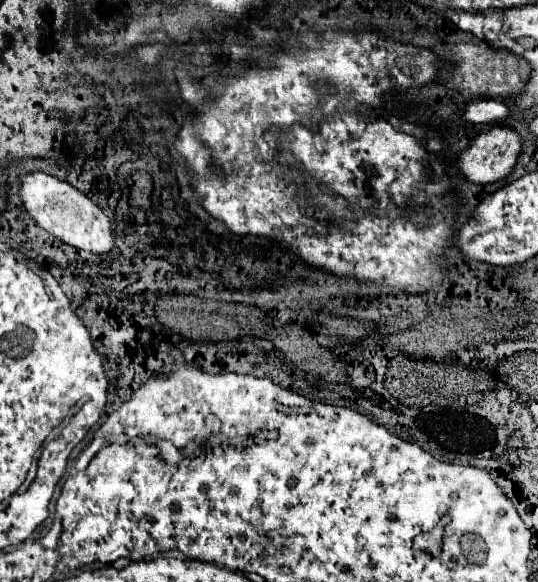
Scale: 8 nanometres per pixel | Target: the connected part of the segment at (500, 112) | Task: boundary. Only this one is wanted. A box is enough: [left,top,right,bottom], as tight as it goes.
[462,100,510,124]

